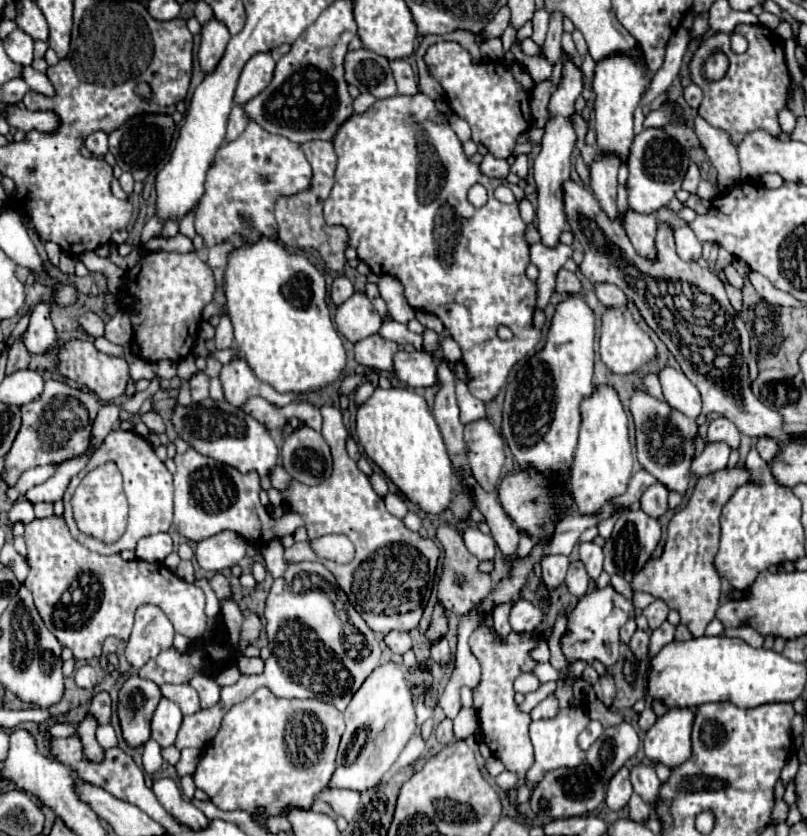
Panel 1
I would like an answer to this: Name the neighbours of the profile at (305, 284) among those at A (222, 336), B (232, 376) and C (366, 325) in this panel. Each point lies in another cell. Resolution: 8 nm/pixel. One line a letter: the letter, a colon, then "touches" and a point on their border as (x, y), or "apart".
A: touches (232, 325)
B: touches (261, 379)
C: touches (337, 329)

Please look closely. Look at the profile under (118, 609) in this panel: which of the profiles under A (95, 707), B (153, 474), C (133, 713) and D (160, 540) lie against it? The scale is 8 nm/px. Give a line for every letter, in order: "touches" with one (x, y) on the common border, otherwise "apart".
A: apart
B: touches (84, 545)
C: apart
D: touches (148, 561)

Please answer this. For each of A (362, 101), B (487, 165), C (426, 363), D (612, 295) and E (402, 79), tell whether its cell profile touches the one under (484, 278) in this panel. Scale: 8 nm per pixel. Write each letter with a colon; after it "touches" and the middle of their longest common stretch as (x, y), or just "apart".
A: touches (367, 108)
B: touches (488, 175)
C: apart
D: apart
E: touches (408, 94)

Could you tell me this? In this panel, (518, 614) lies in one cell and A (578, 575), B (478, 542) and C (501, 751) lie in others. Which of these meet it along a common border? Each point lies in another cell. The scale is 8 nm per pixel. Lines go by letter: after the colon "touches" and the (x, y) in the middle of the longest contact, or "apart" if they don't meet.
A: apart
B: apart
C: touches (523, 632)

